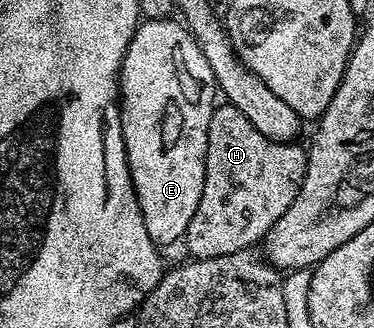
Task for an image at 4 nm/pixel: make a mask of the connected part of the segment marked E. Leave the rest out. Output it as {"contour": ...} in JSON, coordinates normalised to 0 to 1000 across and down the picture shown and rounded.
{"contour":[[[468,55],[382,61],[345,128],[345,152],[318,216],[318,357],[345,530],[388,665],[388,701],[420,750],[476,747],[527,643],[527,616],[537,616],[537,579],[548,567],[559,360],[578,326],[575,229],[548,165],[537,165],[537,140],[527,140],[511,113],[511,95]]]}

